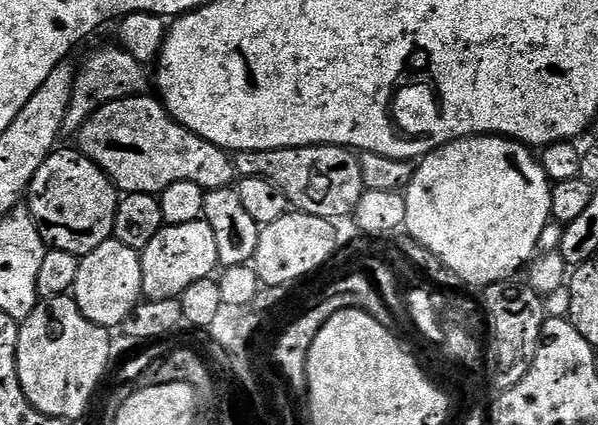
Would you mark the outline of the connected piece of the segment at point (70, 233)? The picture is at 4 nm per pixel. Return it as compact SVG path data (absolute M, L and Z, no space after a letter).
M59 148L48 154L41 168L37 168L30 186L27 187L25 202L40 230L44 244L52 250L69 252L81 259L89 252L93 252L93 248L101 248L101 244L112 241L120 197L120 191L115 183L108 178L96 162L82 157L78 149L62 150Z

